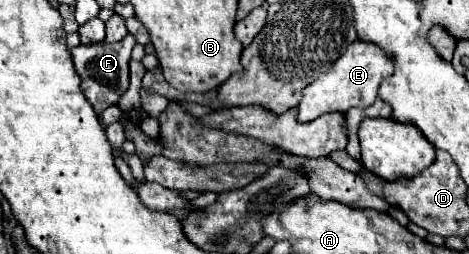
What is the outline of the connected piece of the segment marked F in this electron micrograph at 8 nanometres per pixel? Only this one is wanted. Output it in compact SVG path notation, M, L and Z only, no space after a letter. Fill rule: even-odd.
M129 35L119 41L119 43L93 43L93 45L79 45L75 49L71 49L71 57L73 57L73 65L77 75L81 77L81 91L85 93L87 101L93 105L93 109L97 111L97 115L101 122L101 111L107 109L109 105L117 105L119 97L115 97L117 93L123 95L129 89L129 59L131 59L131 49L135 45L135 39L129 39ZM89 79L93 79L93 91L89 91ZM99 97L99 103L95 103L95 99Z

